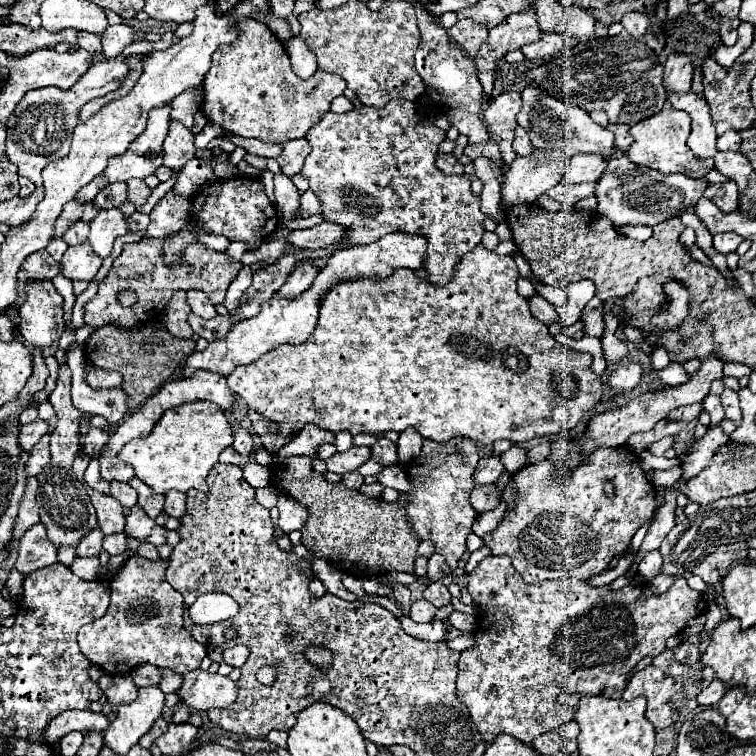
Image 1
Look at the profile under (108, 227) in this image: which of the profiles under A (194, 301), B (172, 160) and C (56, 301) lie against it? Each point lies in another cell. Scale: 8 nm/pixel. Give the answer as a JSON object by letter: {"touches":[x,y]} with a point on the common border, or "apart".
{"A":"apart","B":"apart","C":"apart"}

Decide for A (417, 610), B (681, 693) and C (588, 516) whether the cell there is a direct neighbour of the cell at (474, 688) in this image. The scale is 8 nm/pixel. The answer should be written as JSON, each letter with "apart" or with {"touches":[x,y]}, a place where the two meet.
{"A":"apart","B":{"touches":[624,686]},"C":{"touches":[537,581]}}

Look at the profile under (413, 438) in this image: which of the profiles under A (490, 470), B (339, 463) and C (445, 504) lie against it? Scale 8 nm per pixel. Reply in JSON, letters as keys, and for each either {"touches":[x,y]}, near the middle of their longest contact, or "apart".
{"A":"apart","B":"apart","C":{"touches":[418,454]}}

